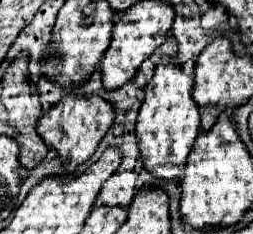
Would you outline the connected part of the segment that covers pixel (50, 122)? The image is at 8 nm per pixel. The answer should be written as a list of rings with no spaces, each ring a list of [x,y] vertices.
[[[69,94],[57,106],[53,106],[47,114],[41,116],[41,120],[37,124],[37,134],[45,140],[45,144],[51,144],[51,148],[57,150],[65,172],[73,174],[79,164],[83,164],[85,160],[89,160],[93,156],[99,142],[111,128],[113,118],[115,118],[115,112],[109,102],[105,102],[97,96],[73,98]]]

